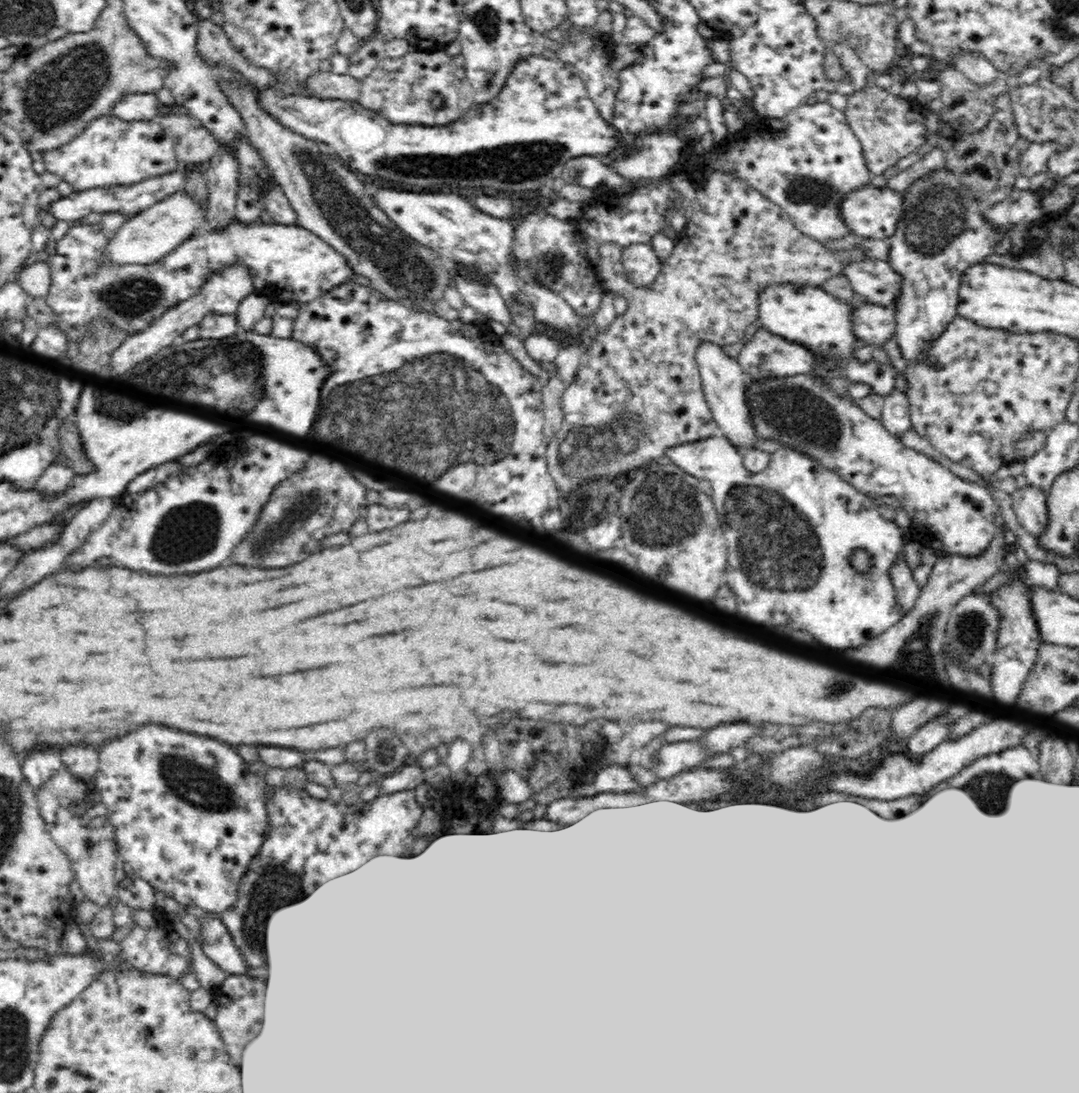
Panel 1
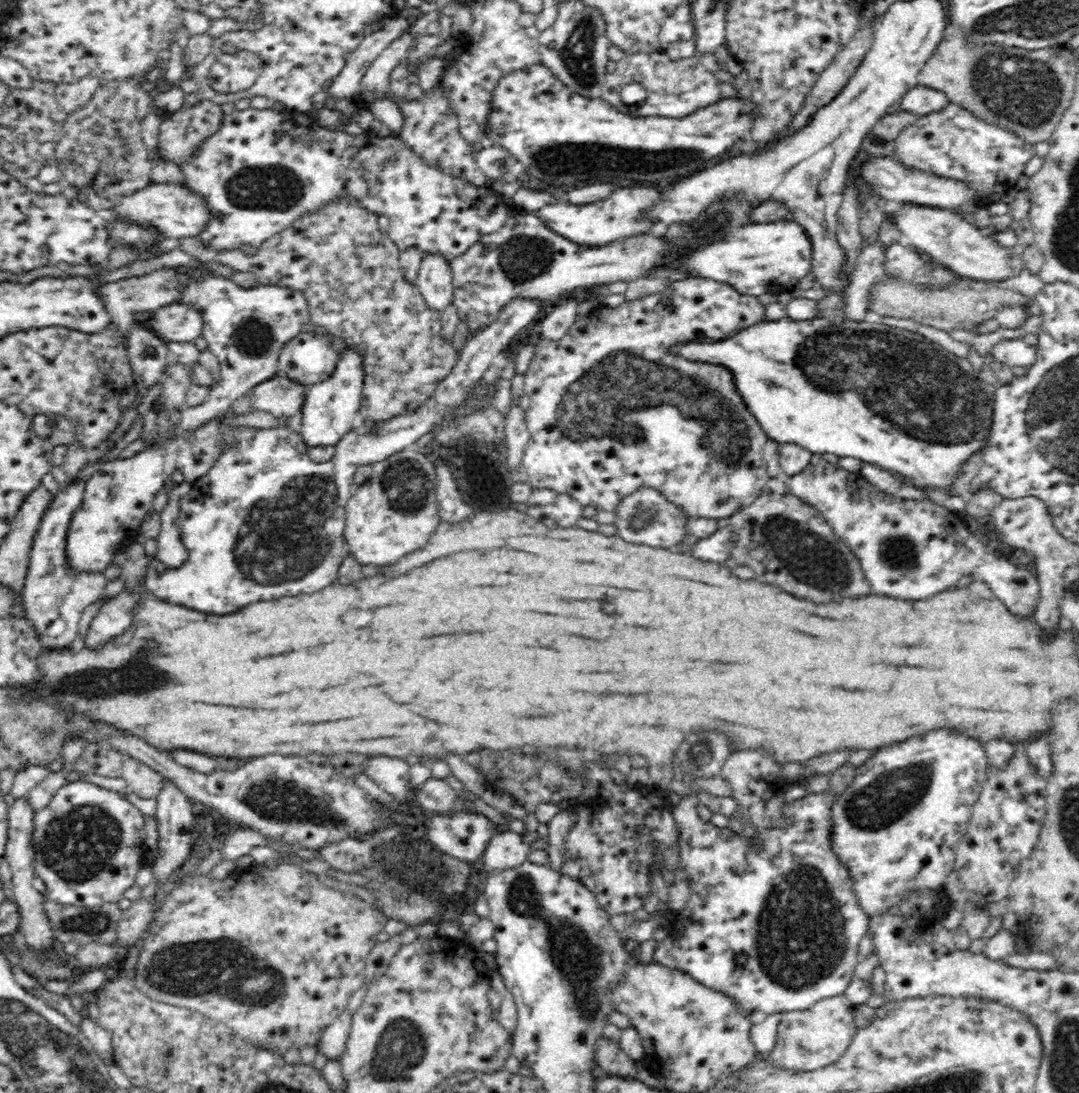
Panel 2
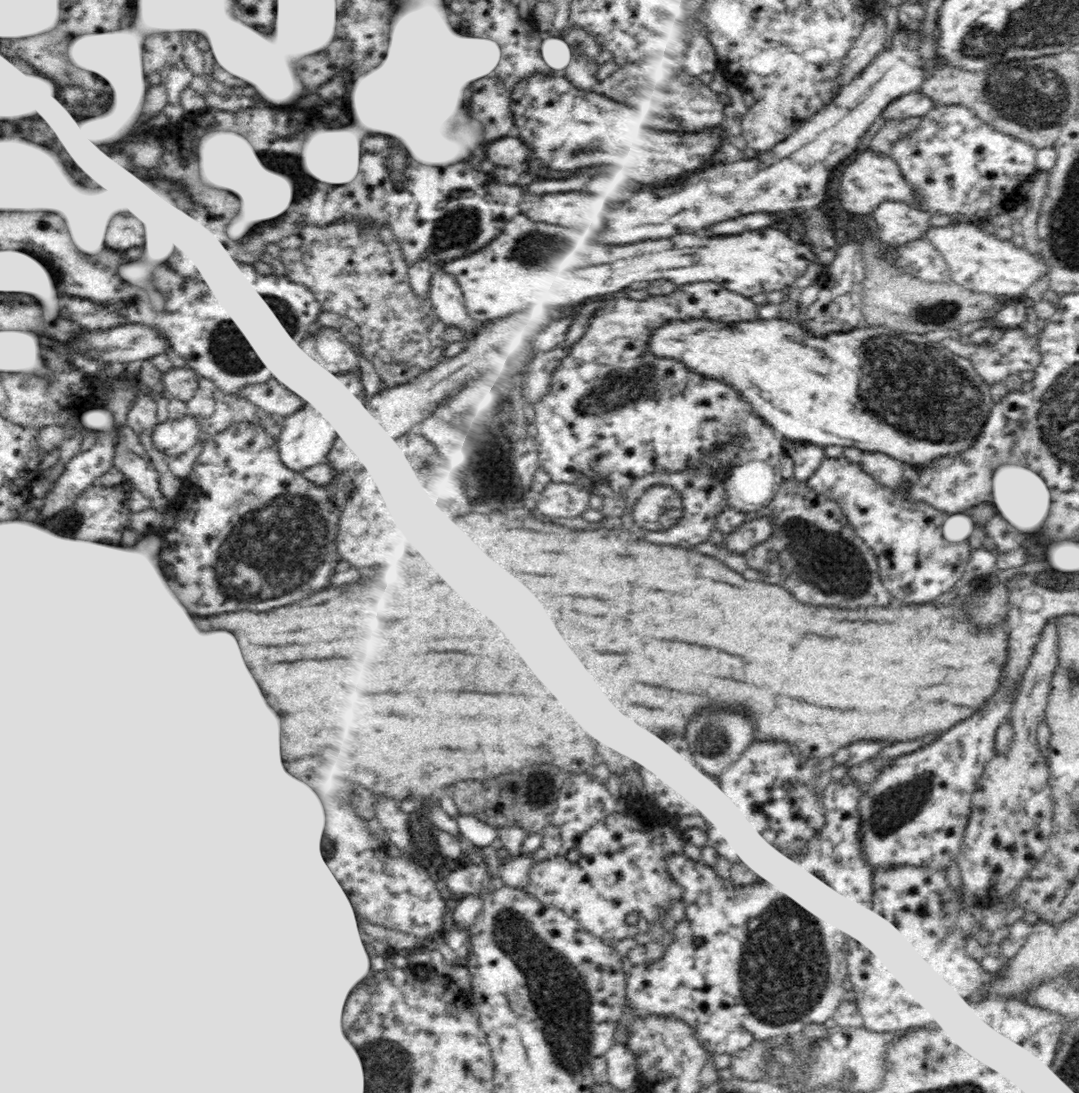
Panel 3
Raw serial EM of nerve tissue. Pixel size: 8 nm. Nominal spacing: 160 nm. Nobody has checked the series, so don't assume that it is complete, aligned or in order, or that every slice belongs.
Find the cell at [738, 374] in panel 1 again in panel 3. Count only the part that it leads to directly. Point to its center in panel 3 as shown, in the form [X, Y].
[308, 435]

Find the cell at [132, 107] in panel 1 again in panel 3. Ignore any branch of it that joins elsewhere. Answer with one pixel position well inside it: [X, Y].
[915, 105]

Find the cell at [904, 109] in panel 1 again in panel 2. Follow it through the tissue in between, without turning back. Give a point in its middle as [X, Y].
[180, 133]

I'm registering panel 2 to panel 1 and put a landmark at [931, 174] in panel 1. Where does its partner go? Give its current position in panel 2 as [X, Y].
[145, 168]

